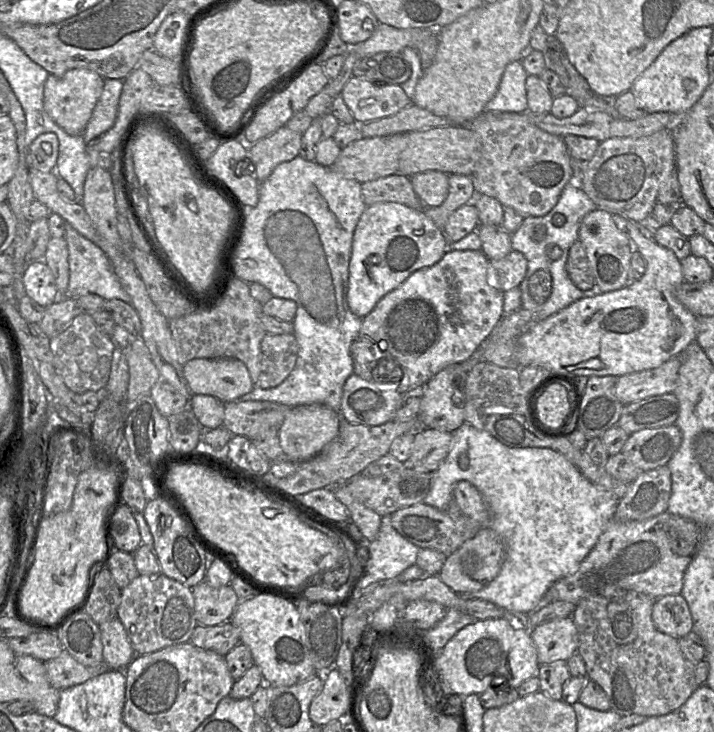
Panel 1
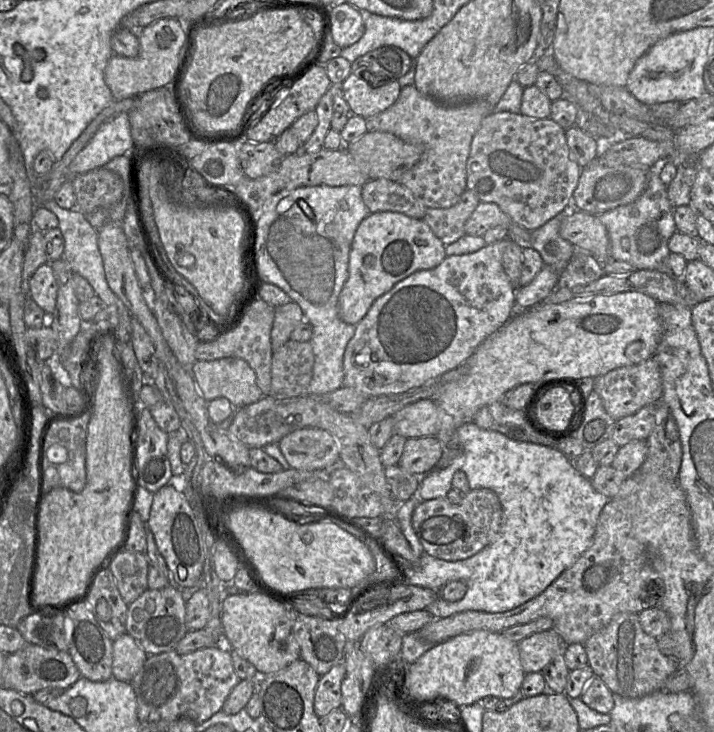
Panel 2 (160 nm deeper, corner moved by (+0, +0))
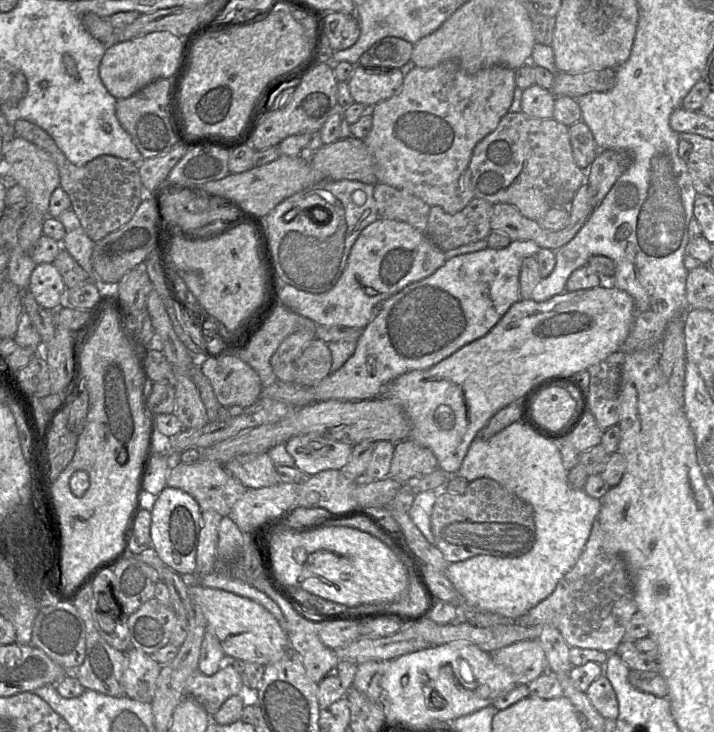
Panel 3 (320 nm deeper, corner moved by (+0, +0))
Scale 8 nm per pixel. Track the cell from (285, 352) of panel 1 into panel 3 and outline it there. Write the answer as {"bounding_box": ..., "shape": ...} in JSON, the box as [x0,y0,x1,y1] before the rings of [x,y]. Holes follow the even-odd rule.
{"bounding_box":[293,338,331,386],"shape":[[[314,338],[295,363],[293,384],[313,386],[330,374],[331,353],[327,344]]]}

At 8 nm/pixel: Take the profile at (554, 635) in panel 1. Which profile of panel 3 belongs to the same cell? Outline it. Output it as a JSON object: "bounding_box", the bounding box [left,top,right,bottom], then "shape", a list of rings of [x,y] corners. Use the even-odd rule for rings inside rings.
{"bounding_box":[491,639,548,684],"shape":[[[526,639],[491,653],[493,660],[505,667],[516,684],[528,684],[548,671],[546,655],[539,639]]]}

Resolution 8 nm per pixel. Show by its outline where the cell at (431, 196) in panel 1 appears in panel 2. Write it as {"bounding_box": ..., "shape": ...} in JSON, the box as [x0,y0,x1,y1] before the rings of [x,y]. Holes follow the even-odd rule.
{"bounding_box":[367,85,494,208],"shape":[[[407,85],[401,88],[393,105],[367,120],[371,130],[388,132],[423,147],[419,161],[401,176],[399,182],[426,208],[449,208],[467,189],[467,159],[472,138],[494,107],[485,100],[442,104],[420,93],[415,85]]]}

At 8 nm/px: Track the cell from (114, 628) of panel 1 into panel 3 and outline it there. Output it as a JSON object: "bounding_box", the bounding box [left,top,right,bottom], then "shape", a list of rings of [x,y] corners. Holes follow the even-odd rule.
{"bounding_box":[122,648,161,704],"shape":[[[130,648],[125,653],[127,666],[122,676],[125,695],[151,704],[161,665],[141,650]]]}

